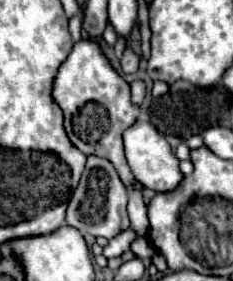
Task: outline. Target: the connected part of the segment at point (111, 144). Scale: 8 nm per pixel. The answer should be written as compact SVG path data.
M81 40L73 46L67 60L59 66L57 76L53 80L53 102L63 110L65 132L73 146L87 156L107 158L123 176L123 184L127 188L141 188L141 184L133 178L125 154L123 154L123 132L137 120L139 108L129 100L129 84L109 66L107 58L99 50L93 40Z

